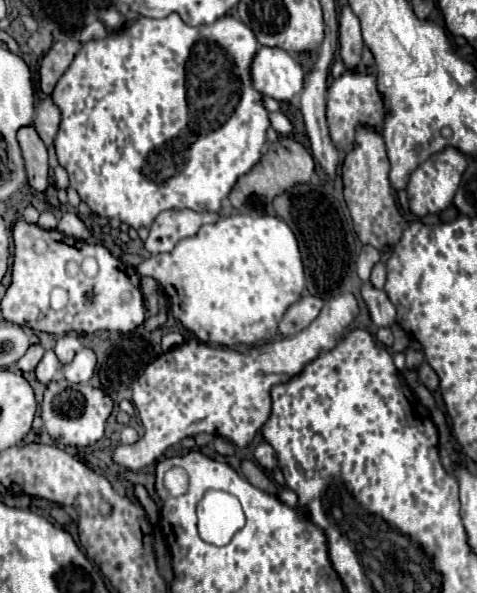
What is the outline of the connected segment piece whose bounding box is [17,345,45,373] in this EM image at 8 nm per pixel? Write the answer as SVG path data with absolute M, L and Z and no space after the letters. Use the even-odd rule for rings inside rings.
M31 345L31 347L29 347L29 351L27 351L19 361L17 361L17 367L19 367L23 373L33 371L33 369L37 367L37 363L41 361L43 353L45 353L45 349L43 349L41 345Z

